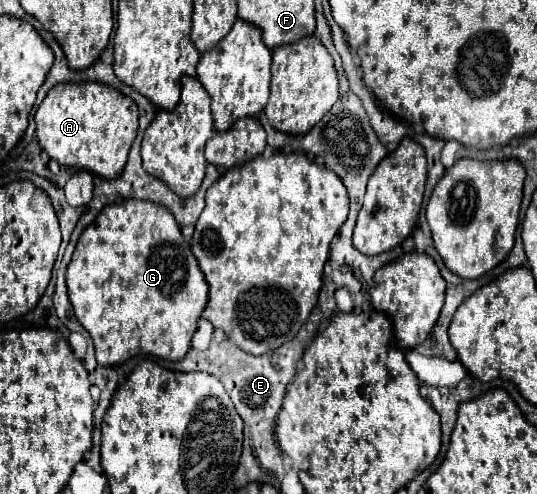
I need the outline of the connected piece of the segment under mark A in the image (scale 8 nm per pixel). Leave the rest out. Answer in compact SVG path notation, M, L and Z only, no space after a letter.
M101 82L57 84L35 114L41 148L59 164L87 170L101 178L121 174L131 144L137 136L137 104L119 90Z

